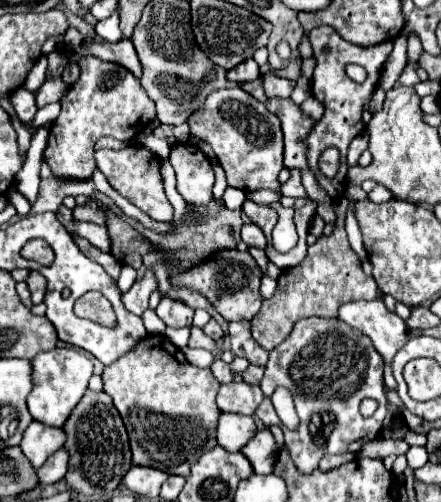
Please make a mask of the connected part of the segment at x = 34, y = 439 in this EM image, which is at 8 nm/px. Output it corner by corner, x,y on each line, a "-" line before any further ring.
34,420
24,432
20,448
22,448
22,454
30,460
30,464
34,468
40,468
50,454
54,454
56,450
62,448
64,440
66,440
66,436
64,436
62,428
46,426
46,424

